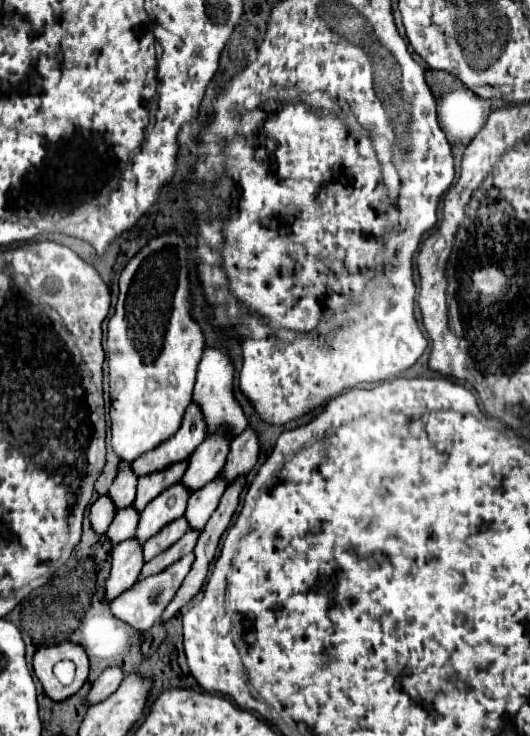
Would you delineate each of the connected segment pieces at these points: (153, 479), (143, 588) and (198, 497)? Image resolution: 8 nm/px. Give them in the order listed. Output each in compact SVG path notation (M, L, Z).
M174 463L172 467L168 467L168 471L160 471L160 475L144 475L144 479L138 479L138 491L136 491L136 499L134 499L134 509L140 513L144 511L144 507L158 497L164 489L172 487L174 483L180 481L180 475L184 475L184 463Z
M194 553L184 555L180 561L174 563L174 567L168 567L168 571L162 571L160 575L154 575L152 579L146 579L144 583L136 583L134 587L130 587L128 591L124 591L124 595L120 595L118 599L114 599L110 603L110 611L116 619L128 623L132 629L136 631L148 631L162 615L164 607L172 601L172 597L176 595L176 591L180 589L184 577L188 575L190 567L194 561Z
M218 475L212 483L208 483L208 487L204 487L204 491L196 491L196 495L190 495L184 517L192 531L204 529L210 515L216 511L224 489L226 487L224 487L224 483L220 483L220 475Z

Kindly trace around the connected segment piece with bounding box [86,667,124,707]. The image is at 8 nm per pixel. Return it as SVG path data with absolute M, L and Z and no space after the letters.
M118 667L104 669L104 673L92 683L92 689L86 695L86 705L90 707L90 705L96 705L96 703L104 701L106 697L110 697L118 689L122 679L124 679L122 669L118 669Z

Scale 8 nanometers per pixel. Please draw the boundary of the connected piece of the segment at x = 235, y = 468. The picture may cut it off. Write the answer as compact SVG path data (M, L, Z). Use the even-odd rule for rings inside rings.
M248 427L244 431L244 435L240 435L240 439L234 439L230 443L230 453L228 453L228 461L222 469L222 479L226 483L234 483L238 477L244 477L252 471L252 467L258 461L258 437L256 433Z

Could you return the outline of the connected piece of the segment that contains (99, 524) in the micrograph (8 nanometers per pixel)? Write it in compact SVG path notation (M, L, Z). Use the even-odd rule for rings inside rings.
M102 495L90 507L90 525L92 525L92 531L98 533L98 535L104 535L108 525L112 523L114 515L116 515L116 507L112 507L112 501L108 499L108 495Z

